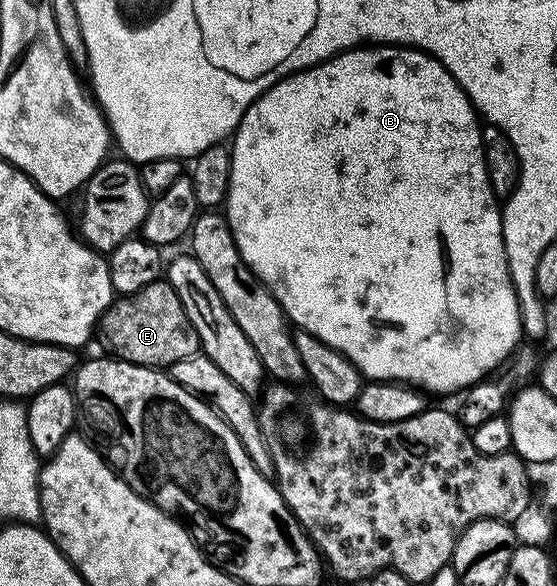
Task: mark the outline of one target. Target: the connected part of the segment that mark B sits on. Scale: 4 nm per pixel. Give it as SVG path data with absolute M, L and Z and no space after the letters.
M362 45L354 47L351 51L343 51L339 55L332 55L323 63L308 67L306 71L296 71L294 75L288 75L286 79L279 80L274 87L263 92L245 110L241 124L237 126L237 130L232 136L229 192L223 202L223 214L229 221L229 228L235 237L235 245L239 249L243 261L257 274L257 278L265 284L269 292L276 297L278 305L285 311L286 319L294 328L319 337L319 341L323 341L327 345L331 345L331 349L343 353L343 357L350 359L366 380L404 383L410 387L416 387L418 391L428 393L430 396L432 396L431 394L449 395L452 391L461 393L480 383L486 377L492 376L518 350L519 344L522 342L522 340L520 341L523 339L523 332L519 301L513 288L511 273L507 265L507 253L503 245L503 229L501 228L503 207L499 202L499 196L493 191L493 186L489 184L489 170L485 164L485 146L481 144L482 130L479 116L473 110L473 102L467 98L461 86L455 81L455 77L451 77L451 73L447 73L447 69L438 59L428 55L426 51L418 51L416 47Z

